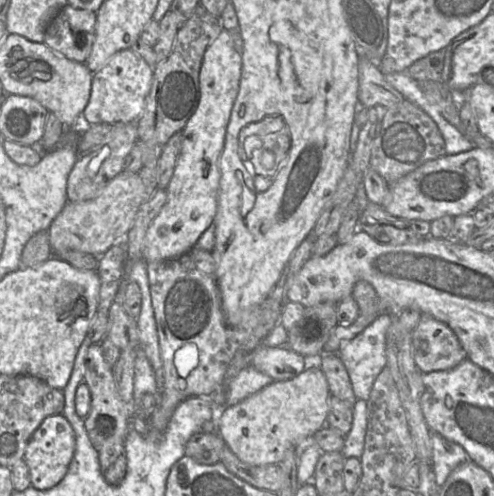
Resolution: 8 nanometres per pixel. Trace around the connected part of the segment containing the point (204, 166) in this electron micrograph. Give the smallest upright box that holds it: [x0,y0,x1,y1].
[142,29,241,265]

